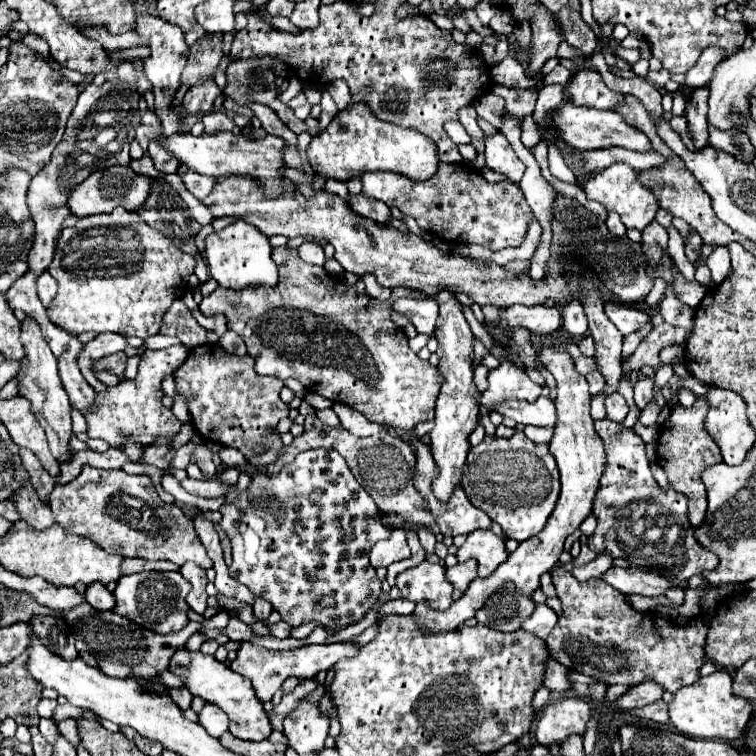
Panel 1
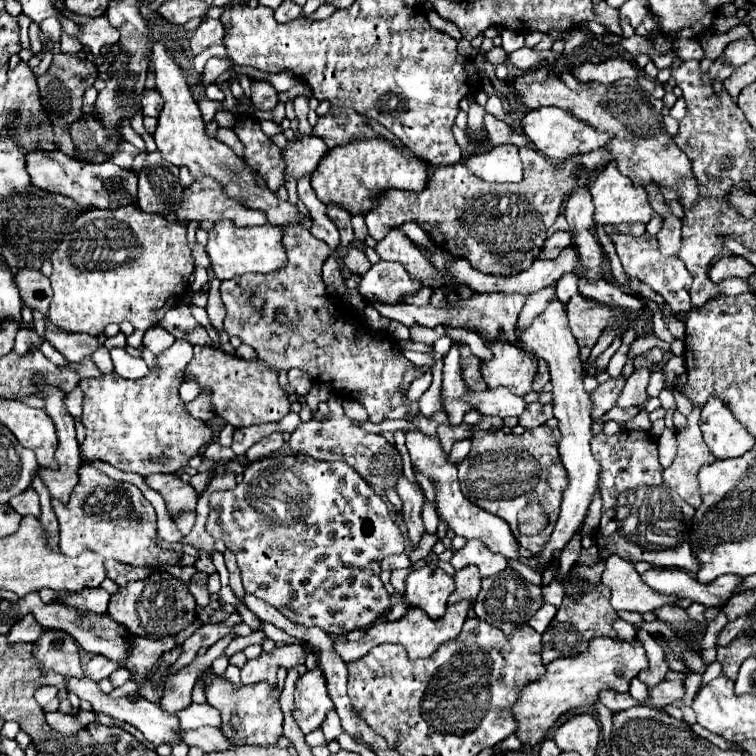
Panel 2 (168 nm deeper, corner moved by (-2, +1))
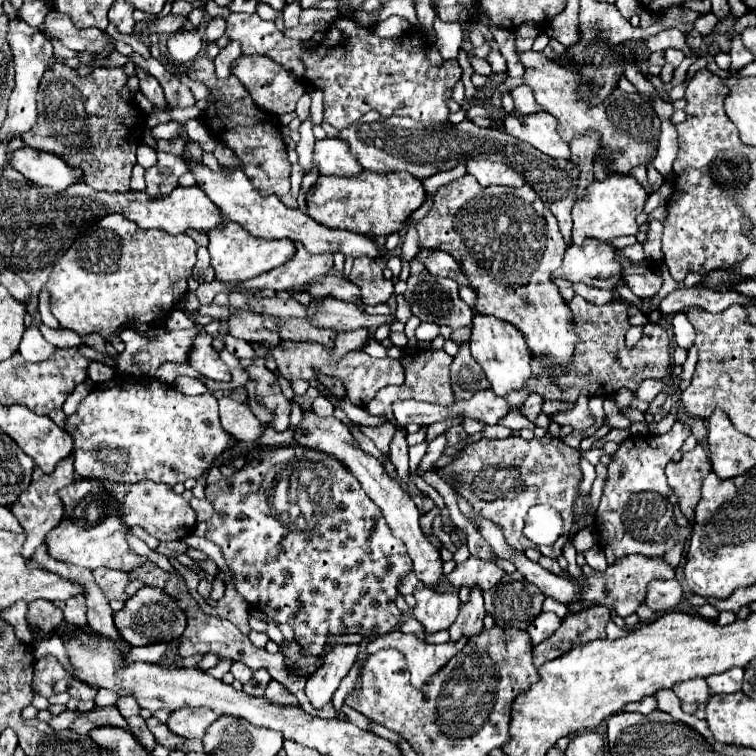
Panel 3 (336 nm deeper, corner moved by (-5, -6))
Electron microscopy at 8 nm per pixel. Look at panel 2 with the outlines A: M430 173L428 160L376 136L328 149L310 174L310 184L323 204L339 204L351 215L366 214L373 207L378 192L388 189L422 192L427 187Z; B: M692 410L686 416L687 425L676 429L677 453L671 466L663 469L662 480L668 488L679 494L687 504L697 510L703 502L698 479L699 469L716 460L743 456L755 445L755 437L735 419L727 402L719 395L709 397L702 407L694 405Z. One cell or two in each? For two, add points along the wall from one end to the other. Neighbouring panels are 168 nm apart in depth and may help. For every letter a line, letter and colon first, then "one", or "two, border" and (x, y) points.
A: one
B: two, border (702, 407), (699, 413), (699, 428), (702, 439), (716, 459)

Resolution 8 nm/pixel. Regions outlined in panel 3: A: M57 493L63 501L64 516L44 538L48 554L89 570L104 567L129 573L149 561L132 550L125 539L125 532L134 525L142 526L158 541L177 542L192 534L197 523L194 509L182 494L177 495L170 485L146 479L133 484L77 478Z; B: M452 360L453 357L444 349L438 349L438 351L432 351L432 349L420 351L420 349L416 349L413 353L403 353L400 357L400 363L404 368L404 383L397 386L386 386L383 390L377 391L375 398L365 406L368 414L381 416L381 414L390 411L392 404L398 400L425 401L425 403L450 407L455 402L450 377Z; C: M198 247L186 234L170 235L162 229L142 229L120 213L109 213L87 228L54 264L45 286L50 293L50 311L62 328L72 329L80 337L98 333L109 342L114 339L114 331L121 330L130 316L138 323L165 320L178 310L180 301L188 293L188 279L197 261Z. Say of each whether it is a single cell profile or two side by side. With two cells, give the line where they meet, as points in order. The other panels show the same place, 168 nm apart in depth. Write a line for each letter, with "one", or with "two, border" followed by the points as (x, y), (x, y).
A: two, border (99, 483), (116, 500), (120, 519), (129, 528)
B: one
C: one

